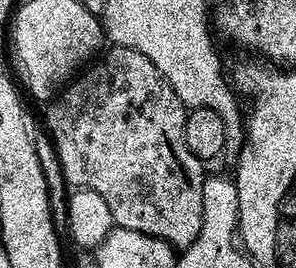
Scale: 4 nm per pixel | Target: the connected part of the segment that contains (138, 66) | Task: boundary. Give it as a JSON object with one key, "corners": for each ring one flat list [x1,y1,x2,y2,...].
{"corners":[[116,45,108,49,46,106,50,107,45,111,44,130,57,151,66,184,99,193,107,201,116,226,159,237,175,249,187,248,199,237,199,225,203,225,203,181,207,174,206,168,201,168,202,160,187,149,183,137,187,108,143,53]]}

